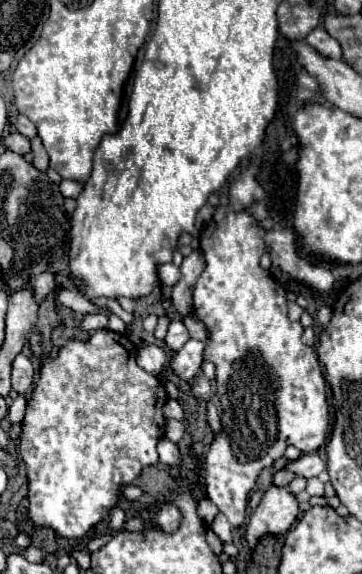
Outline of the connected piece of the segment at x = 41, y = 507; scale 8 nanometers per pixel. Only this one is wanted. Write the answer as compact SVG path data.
M97 330L87 342L73 338L51 356L51 360L47 356L41 358L39 380L27 400L19 444L29 478L29 518L37 526L49 526L59 536L67 538L83 536L119 502L123 486L126 487L122 496L127 500L135 501L142 495L137 486L127 484L141 474L143 466L159 462L157 442L163 434L176 444L182 438L184 425L181 421L168 419L165 424L165 386L157 376L145 372L135 362L135 356L137 348L125 334Z

